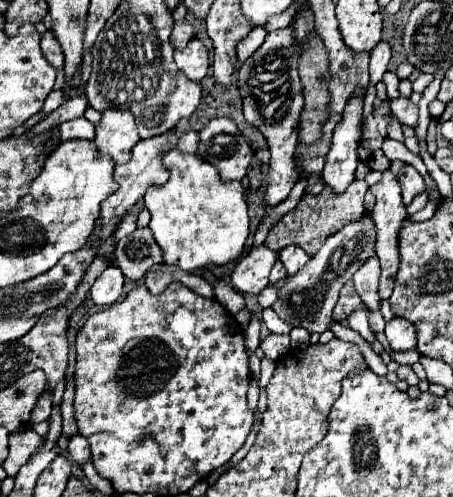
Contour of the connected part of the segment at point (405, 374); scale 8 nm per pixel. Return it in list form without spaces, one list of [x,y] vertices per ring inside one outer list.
[[[400,366],[396,374],[398,374],[398,378],[400,378],[400,380],[404,380],[404,382],[408,382],[410,386],[418,386],[418,382],[420,382],[420,380],[418,380],[418,376],[414,374],[414,370],[412,370],[412,366]]]

